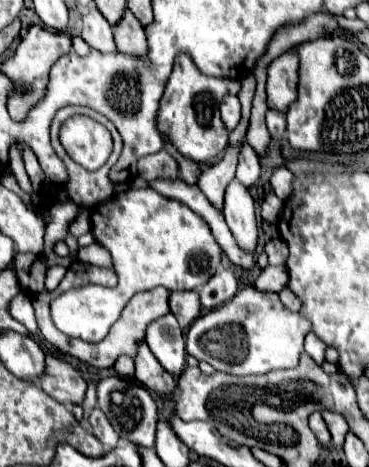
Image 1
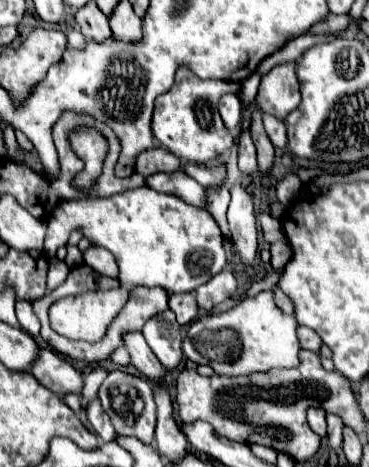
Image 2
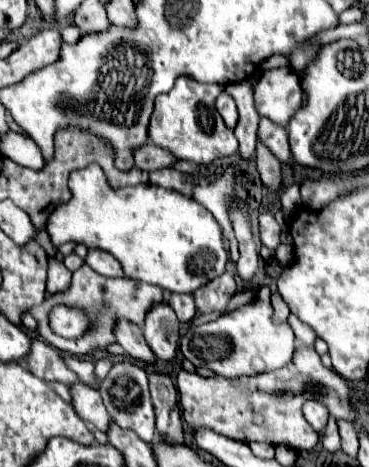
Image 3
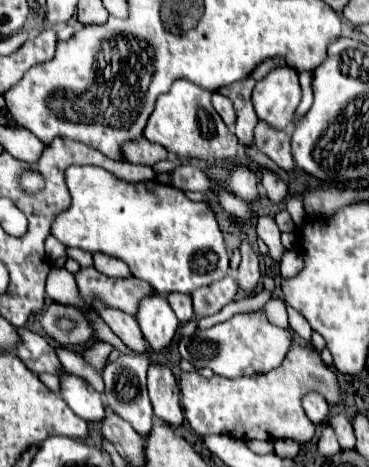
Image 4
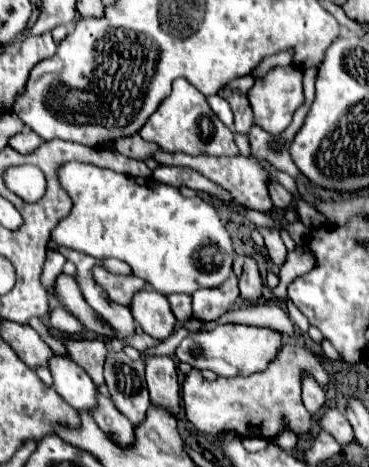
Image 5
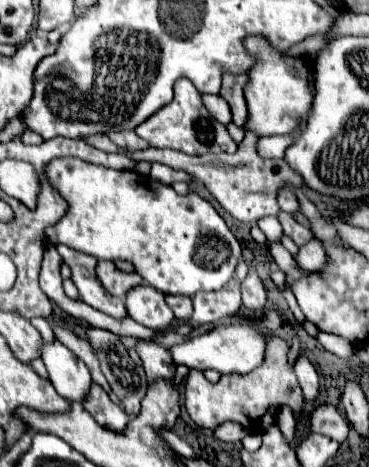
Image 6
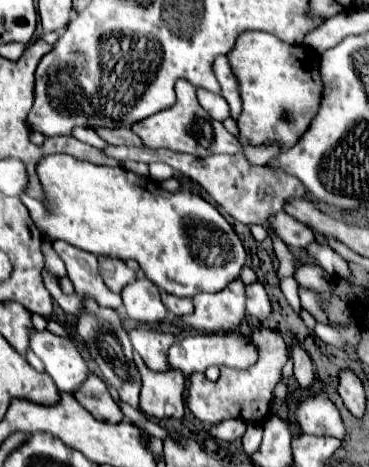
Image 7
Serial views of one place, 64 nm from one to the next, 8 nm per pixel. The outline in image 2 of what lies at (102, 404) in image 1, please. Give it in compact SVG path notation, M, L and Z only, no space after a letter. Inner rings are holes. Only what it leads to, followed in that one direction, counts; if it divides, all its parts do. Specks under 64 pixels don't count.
M114 370L102 382L98 390L98 398L102 402L104 412L110 416L116 434L136 436L144 444L152 444L154 428L156 428L156 404L152 398L152 382L148 378L126 374L124 370Z

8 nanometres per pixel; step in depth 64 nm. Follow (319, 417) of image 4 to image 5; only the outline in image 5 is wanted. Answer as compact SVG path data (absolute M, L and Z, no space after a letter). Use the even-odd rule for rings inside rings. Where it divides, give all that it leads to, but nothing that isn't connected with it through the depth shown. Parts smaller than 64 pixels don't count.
M302 372L302 402L310 414L320 414L324 406L324 390L310 372Z

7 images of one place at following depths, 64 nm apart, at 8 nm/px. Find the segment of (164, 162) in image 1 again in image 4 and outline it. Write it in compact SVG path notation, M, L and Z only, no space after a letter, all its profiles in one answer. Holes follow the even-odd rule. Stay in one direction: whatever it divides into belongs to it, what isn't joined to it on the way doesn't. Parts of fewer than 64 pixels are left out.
M146 138L124 142L122 154L124 154L124 160L132 160L134 164L148 164L148 166L152 166L154 162L164 160L168 156L168 152L160 144L154 144Z

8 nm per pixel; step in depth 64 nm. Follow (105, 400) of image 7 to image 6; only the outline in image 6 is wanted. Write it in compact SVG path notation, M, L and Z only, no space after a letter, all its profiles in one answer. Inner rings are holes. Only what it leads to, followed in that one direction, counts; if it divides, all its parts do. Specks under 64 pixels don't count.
M92 384L82 406L92 414L92 418L104 426L104 428L110 428L110 430L124 430L124 426L128 424L128 416L126 412L116 406L110 396L98 386L98 384Z

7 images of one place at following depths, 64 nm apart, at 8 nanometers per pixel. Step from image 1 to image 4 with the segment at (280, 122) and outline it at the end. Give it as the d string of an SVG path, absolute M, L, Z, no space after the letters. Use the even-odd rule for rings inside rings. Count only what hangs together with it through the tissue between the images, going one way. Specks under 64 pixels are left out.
M258 122L254 128L254 148L272 158L282 170L294 170L294 160L290 154L290 136L284 130L268 128L268 124Z

